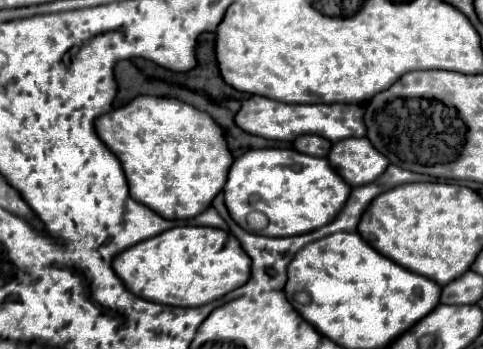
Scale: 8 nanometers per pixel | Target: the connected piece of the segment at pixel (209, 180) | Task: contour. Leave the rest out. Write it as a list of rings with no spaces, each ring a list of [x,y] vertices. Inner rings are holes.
[[[138,95],[124,107],[118,107],[94,121],[94,129],[100,141],[118,157],[122,163],[124,175],[128,179],[130,195],[138,203],[150,207],[164,219],[190,219],[210,207],[212,199],[222,191],[226,183],[228,169],[232,165],[232,155],[226,147],[220,127],[212,121],[210,115],[198,111],[196,107],[168,99],[168,97],[150,97]]]

